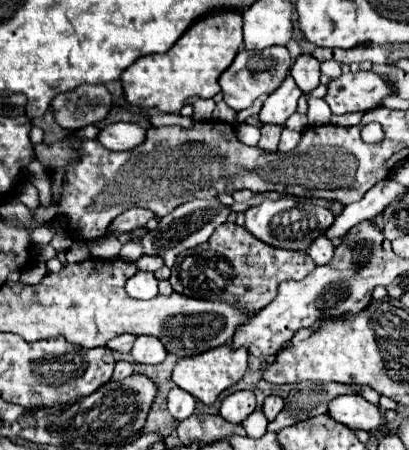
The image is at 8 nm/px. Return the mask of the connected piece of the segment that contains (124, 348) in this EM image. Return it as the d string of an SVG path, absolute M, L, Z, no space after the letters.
M119 335L119 337L111 339L105 347L111 351L117 351L117 353L129 353L129 349L133 347L133 341L135 341L133 335Z

